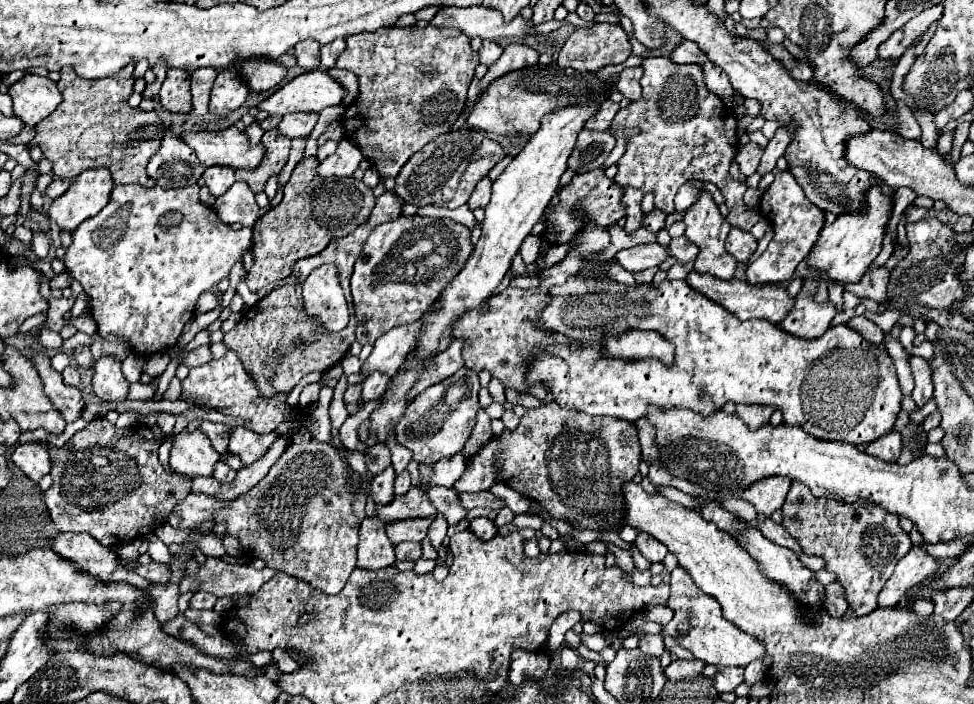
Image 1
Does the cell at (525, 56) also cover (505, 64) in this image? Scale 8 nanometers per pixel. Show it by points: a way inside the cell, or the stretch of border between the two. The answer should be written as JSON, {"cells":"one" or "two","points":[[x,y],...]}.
{"cells":"one","points":[[512,52]]}

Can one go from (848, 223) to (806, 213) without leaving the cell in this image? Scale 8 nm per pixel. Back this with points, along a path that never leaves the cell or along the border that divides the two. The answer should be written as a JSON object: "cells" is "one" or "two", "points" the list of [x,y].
{"cells":"two","points":[[807,257],[811,253],[811,250],[814,248],[814,245],[816,244],[818,237],[820,236],[820,231],[825,226]]}

